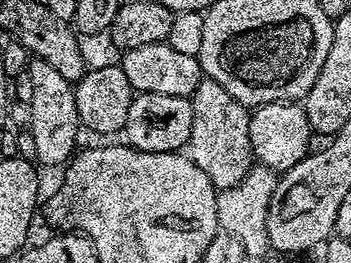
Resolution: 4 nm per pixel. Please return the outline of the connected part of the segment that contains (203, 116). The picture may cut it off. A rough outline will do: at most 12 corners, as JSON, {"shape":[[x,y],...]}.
{"shape":[[203,78],[189,159],[218,190],[254,167],[250,109]]}

